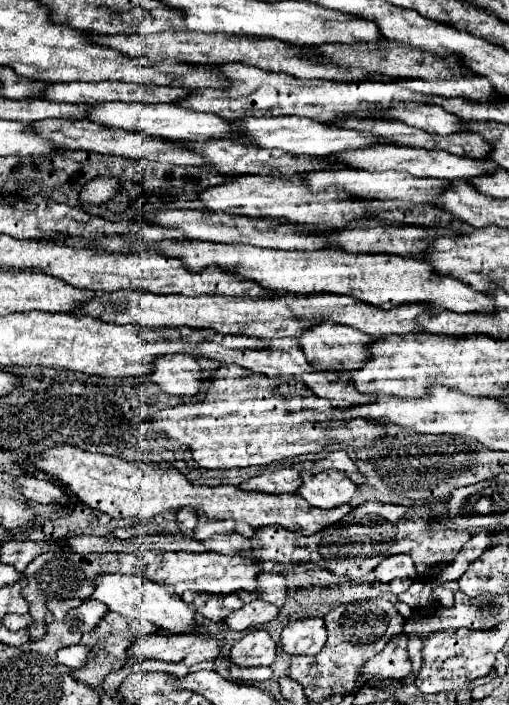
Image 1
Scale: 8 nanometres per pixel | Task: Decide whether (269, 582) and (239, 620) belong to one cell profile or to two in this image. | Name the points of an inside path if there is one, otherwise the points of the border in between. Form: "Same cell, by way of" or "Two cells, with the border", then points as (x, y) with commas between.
Two cells, with the border (245, 604), (251, 603), (256, 599), (263, 599), (264, 601), (273, 603), (274, 605), (276, 605), (276, 607), (279, 607), (280, 609)

